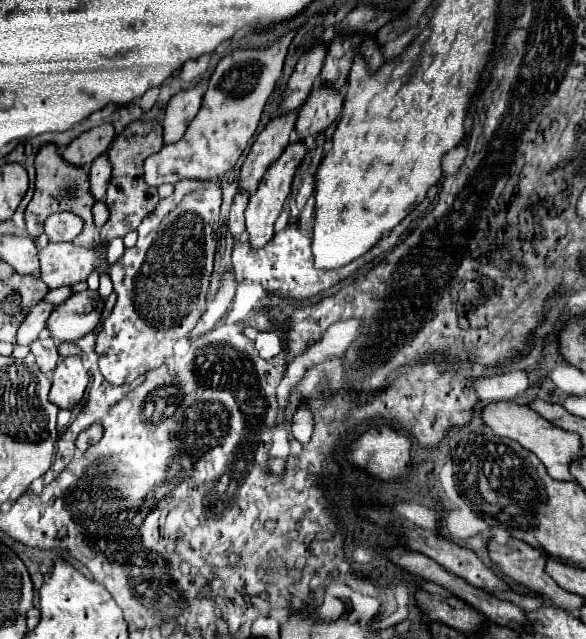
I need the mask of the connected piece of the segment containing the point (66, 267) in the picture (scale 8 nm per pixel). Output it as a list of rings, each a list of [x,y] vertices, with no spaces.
[[[47,244],[39,254],[40,279],[49,288],[73,286],[87,278],[93,266],[103,270],[107,262],[99,262],[95,250],[79,248],[75,244]]]

